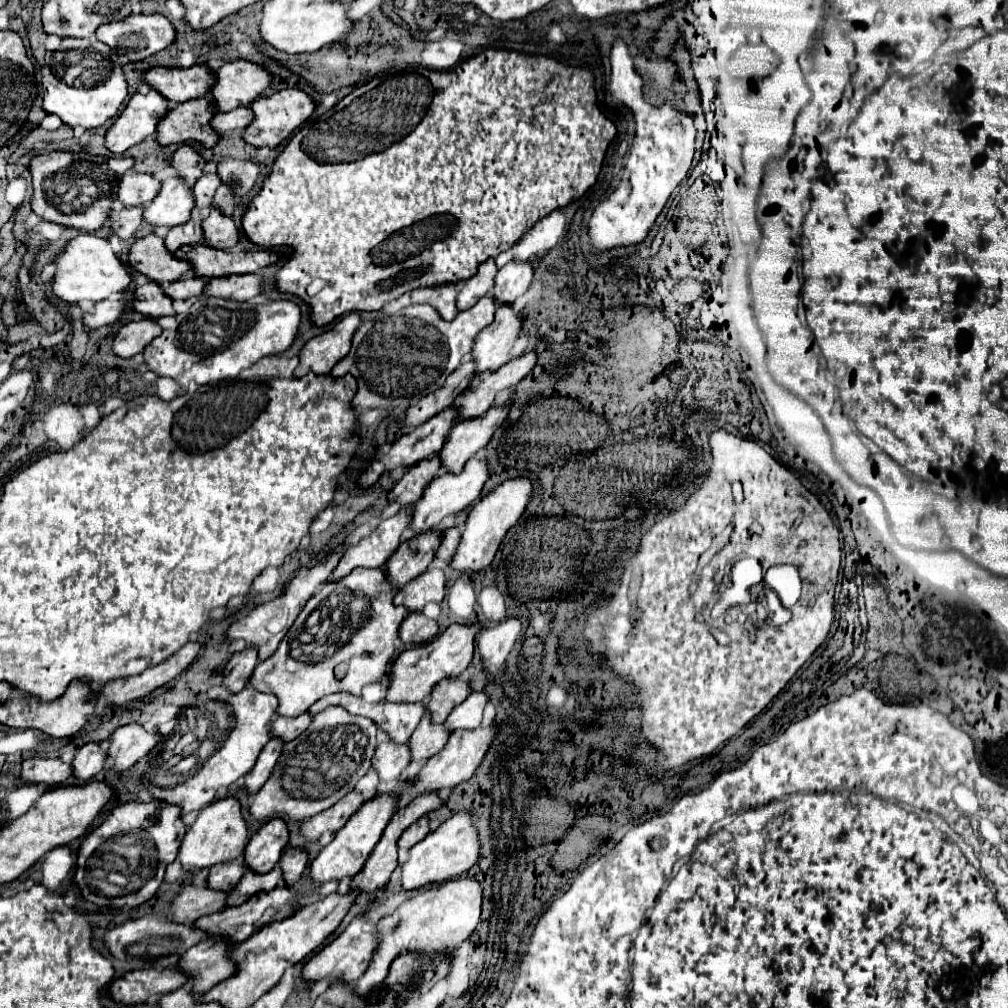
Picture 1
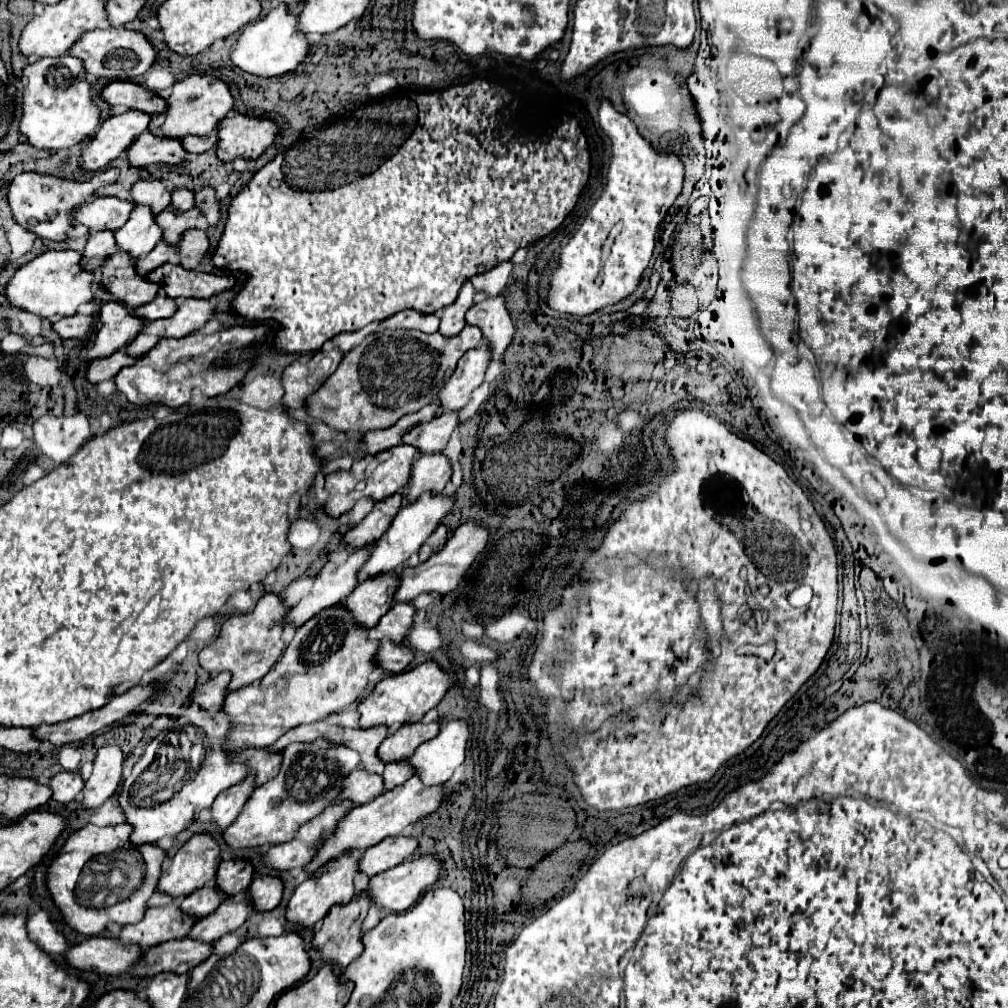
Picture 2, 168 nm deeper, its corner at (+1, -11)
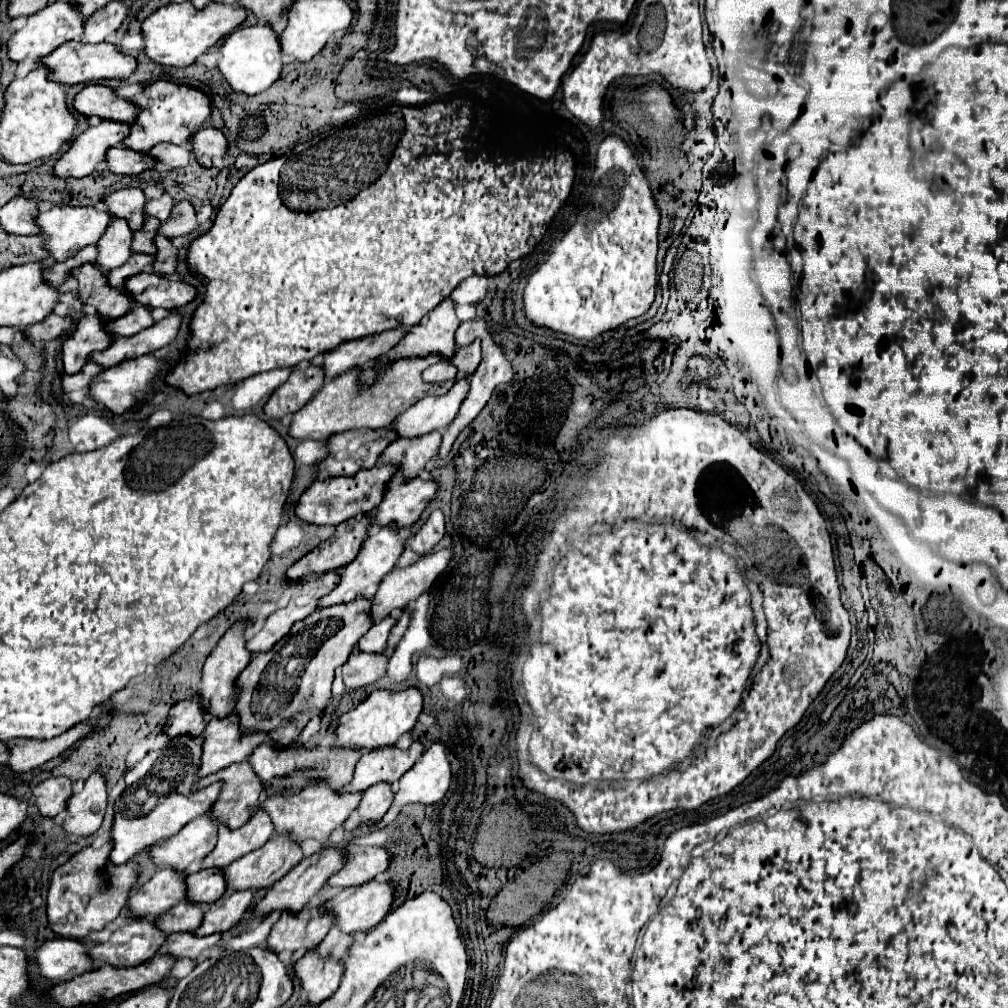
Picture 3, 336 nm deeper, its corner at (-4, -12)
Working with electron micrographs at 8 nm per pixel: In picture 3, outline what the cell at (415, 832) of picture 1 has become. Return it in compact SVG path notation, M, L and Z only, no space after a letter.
M348 846L348 864L328 880L332 888L348 888L370 882L392 864L392 852L384 846Z

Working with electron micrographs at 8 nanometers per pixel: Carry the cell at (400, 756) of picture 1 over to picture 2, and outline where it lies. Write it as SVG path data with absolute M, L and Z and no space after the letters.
M355 769L343 777L341 793L335 797L333 803L351 801L353 805L363 805L373 801L377 795L381 795L381 775Z

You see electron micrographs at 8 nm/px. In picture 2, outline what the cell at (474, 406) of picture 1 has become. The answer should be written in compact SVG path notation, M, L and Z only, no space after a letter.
M457 411L443 413L427 423L413 427L403 435L405 445L413 445L421 453L439 453L445 449L451 433L457 429Z

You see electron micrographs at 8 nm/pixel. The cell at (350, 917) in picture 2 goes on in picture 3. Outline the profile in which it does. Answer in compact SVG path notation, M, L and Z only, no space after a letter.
M312 948L296 962L294 970L296 970L296 976L300 978L302 988L308 994L308 1002L320 1004L322 1000L330 998L336 992L342 980L344 964L334 956L320 958L318 950Z

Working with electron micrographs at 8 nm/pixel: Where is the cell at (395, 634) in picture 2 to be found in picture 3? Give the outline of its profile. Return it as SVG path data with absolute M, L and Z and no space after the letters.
M388 616L386 620L376 622L376 624L370 628L370 632L366 632L366 634L360 638L360 642L358 642L360 650L362 650L362 652L384 652L384 650L386 650L386 644L388 644L390 628L394 628L396 622L398 622L398 620L396 620L396 618L390 618L390 616Z

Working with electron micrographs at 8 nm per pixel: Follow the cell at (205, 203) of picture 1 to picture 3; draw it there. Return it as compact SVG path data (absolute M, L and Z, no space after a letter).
M162 194L160 200L150 200L146 204L146 214L160 218L160 222L166 222L172 208L174 208L174 198L170 194Z

